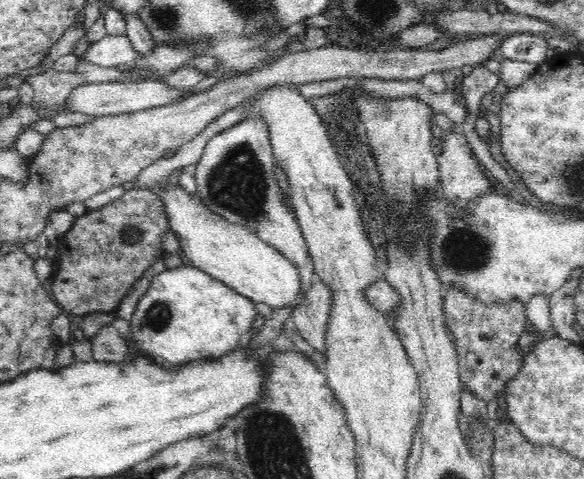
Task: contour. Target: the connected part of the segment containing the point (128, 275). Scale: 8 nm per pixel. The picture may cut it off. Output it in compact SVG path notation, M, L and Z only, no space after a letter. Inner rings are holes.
M134 187L99 209L87 210L56 244L59 261L53 273L52 299L74 316L116 310L140 276L165 255L162 238L170 228L160 195L149 187Z

